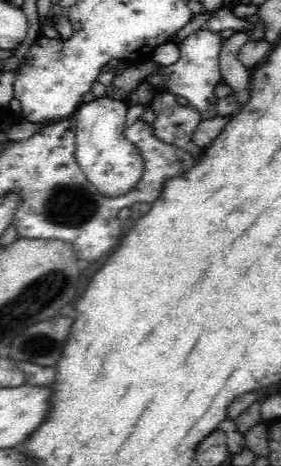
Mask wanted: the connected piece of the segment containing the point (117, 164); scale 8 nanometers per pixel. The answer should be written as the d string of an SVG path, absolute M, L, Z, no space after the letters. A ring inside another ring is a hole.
M105 95L90 102L83 102L72 116L77 128L75 161L92 187L103 196L117 197L126 194L132 190L143 173L144 161L139 149L124 136L128 107L129 105L120 100Z

